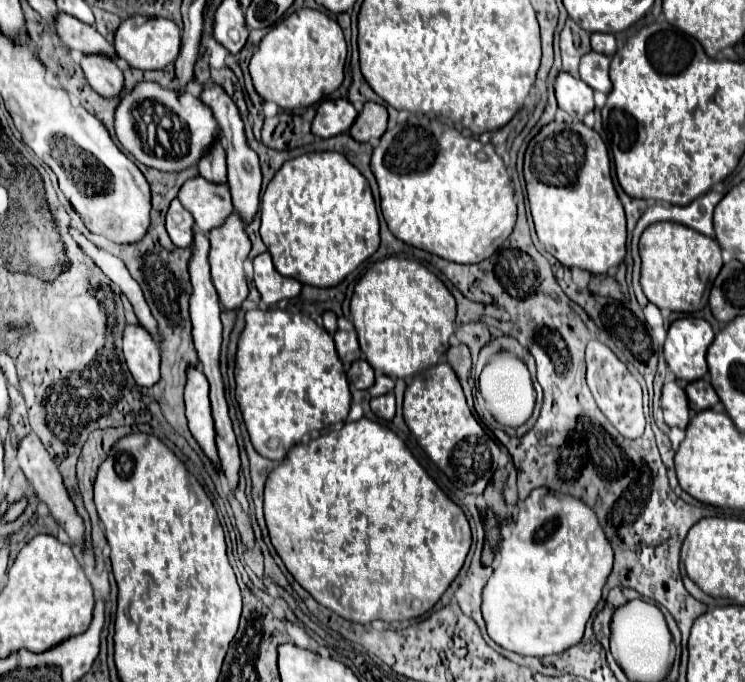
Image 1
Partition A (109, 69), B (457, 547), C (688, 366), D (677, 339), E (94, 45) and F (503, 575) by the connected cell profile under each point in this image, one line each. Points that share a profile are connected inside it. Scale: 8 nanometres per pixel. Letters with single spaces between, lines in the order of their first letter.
A
B
C D
E
F

